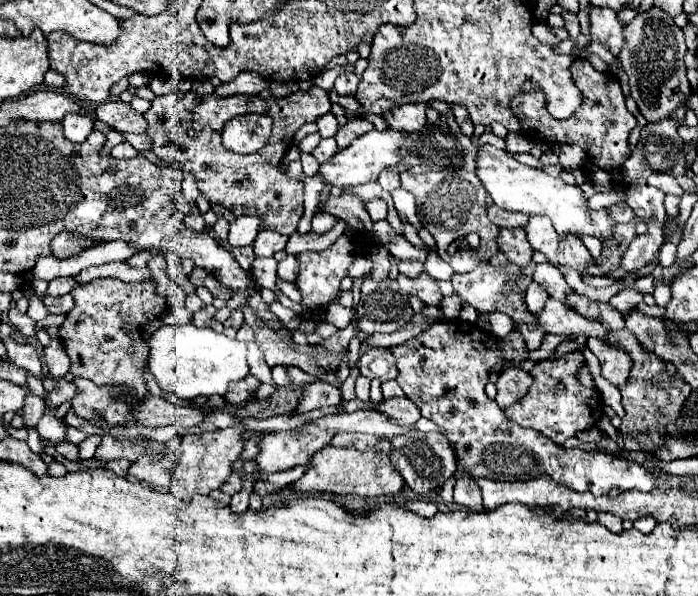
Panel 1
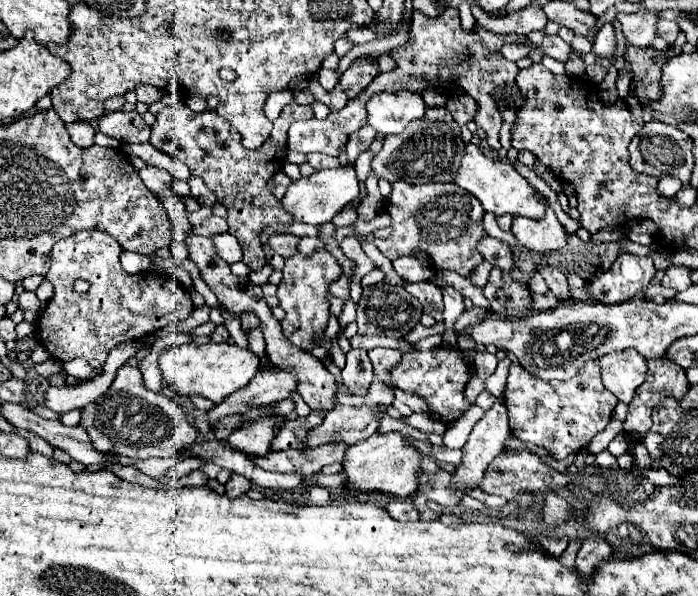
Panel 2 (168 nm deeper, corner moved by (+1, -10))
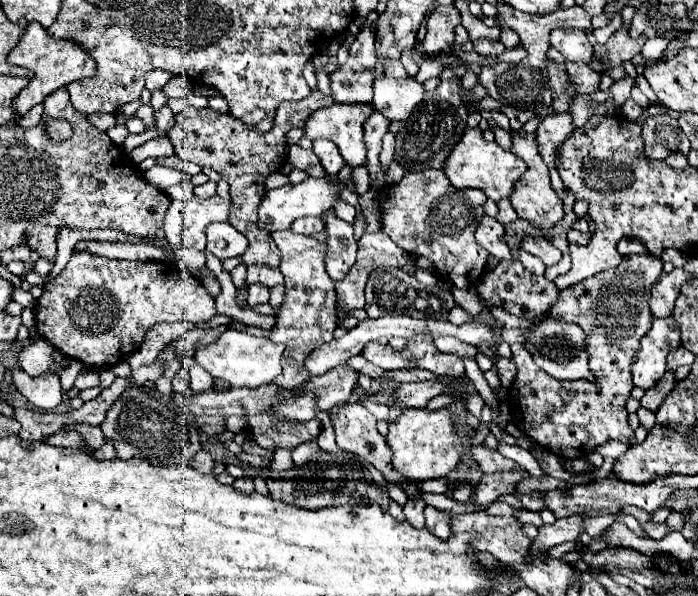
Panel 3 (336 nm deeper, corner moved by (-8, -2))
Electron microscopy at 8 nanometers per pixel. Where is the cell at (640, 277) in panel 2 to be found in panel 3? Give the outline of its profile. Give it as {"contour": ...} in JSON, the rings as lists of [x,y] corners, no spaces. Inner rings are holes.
{"contour":[[[631,254],[631,256],[625,256],[623,262],[615,270],[595,274],[595,276],[559,292],[561,300],[555,308],[551,308],[549,314],[559,316],[563,320],[575,320],[575,324],[579,324],[587,332],[589,368],[593,374],[591,380],[569,380],[567,382],[567,380],[555,380],[553,376],[547,376],[545,372],[541,372],[541,368],[531,360],[531,354],[523,348],[523,336],[521,336],[523,328],[537,324],[537,320],[519,320],[499,306],[489,308],[491,316],[497,322],[503,322],[503,340],[511,346],[513,358],[517,364],[517,378],[509,386],[507,396],[509,396],[511,418],[519,430],[523,430],[529,438],[533,438],[537,444],[545,446],[555,456],[563,456],[563,458],[585,458],[599,444],[605,444],[607,440],[631,440],[631,444],[635,444],[633,430],[627,424],[627,410],[625,410],[625,402],[633,390],[631,360],[635,358],[641,336],[651,328],[651,310],[647,304],[647,292],[649,292],[651,284],[655,284],[655,280],[661,276],[661,272],[663,272],[663,262],[657,256]]]}

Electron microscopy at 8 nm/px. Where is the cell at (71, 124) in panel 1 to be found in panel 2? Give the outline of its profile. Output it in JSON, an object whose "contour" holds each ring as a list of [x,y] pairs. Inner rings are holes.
{"contour":[[[74,122],[74,124],[68,124],[66,128],[76,146],[88,148],[94,144],[94,128],[90,122]]]}

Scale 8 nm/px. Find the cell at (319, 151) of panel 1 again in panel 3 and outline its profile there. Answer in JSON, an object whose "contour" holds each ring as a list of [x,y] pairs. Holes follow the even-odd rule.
{"contour":[[[315,140],[313,152],[317,154],[317,158],[321,160],[323,168],[329,174],[337,174],[345,166],[343,156],[339,156],[339,148],[335,148],[335,144],[331,144],[331,140]]]}

